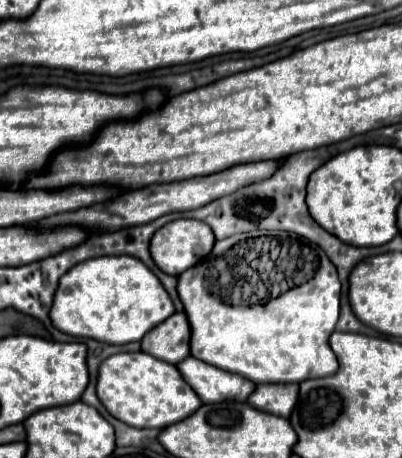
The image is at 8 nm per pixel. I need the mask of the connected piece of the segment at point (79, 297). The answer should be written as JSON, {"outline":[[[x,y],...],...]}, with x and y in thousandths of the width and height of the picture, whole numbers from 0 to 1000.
{"outline":[[[284,557],[234,561],[169,587],[169,596],[149,605],[124,697],[154,727],[308,753],[348,745],[378,714],[418,697],[428,683],[428,657],[378,592],[348,566]]]}

